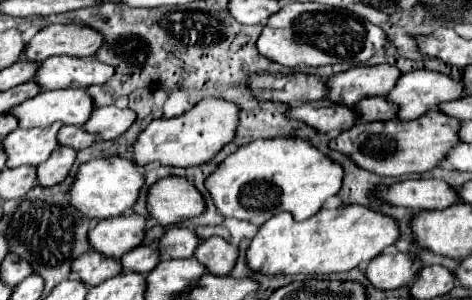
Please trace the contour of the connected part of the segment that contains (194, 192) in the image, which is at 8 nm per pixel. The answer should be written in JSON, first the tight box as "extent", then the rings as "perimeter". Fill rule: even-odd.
{"extent":[147,176,207,226],"perimeter":[[[183,176],[161,178],[149,188],[147,208],[161,226],[201,216],[207,208],[203,194]]]}

